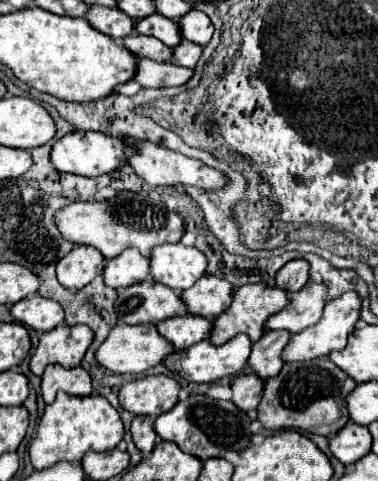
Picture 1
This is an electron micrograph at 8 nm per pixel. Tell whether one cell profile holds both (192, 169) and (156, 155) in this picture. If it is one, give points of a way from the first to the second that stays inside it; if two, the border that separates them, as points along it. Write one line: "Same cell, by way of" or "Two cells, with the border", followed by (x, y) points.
Same cell, by way of (175, 156)

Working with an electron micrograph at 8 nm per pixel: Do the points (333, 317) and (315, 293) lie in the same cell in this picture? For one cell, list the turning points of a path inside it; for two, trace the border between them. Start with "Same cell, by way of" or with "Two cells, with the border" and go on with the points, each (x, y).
Two cells, with the border (293, 335), (301, 332), (304, 328), (308, 328), (308, 326), (316, 324), (322, 318), (324, 308), (327, 307), (329, 299)

